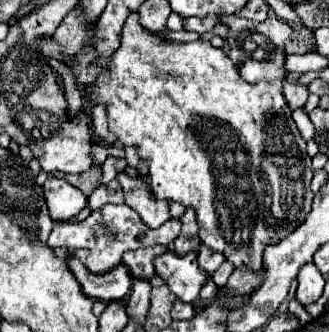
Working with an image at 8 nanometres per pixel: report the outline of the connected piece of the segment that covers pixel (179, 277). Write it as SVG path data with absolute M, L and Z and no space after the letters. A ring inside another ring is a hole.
M171 251L159 255L155 261L155 271L169 285L171 293L185 301L195 303L203 285L207 283L207 273L199 267L197 253L187 253L187 257L179 257Z

